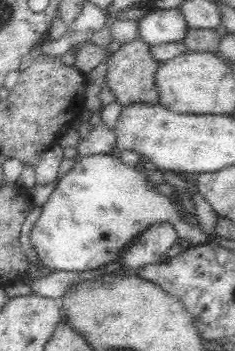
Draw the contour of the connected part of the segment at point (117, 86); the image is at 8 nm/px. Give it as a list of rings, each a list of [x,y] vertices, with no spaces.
[[[137,37],[134,41],[123,44],[121,49],[113,52],[112,56],[107,59],[104,86],[114,93],[115,101],[122,108],[135,103],[158,104],[159,95],[154,75],[160,64],[158,60],[152,58],[150,46]]]

